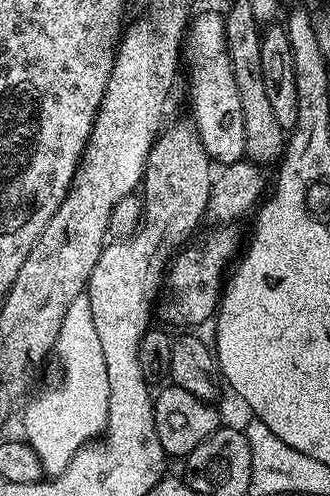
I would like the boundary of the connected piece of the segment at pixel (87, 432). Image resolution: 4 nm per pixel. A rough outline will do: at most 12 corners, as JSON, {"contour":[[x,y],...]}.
{"contour":[[77,304],[58,331],[62,382],[22,413],[43,474],[62,473],[108,419],[108,371]]}

